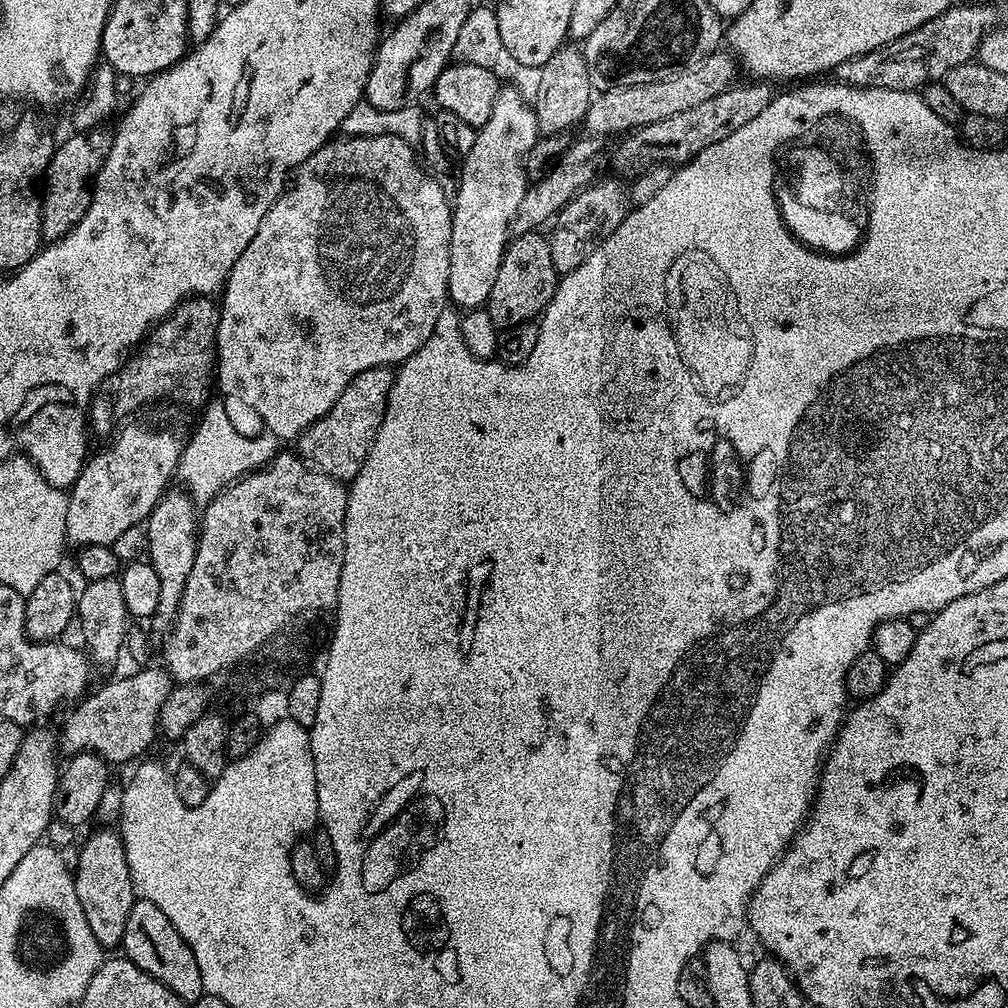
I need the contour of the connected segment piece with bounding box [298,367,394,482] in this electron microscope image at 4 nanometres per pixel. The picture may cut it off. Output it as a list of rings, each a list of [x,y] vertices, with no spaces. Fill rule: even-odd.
[[[391,367],[371,368],[358,374],[342,390],[338,402],[322,418],[318,418],[298,437],[298,452],[314,468],[341,482],[350,482],[360,473],[368,457],[376,431],[384,417],[392,393],[394,372]]]

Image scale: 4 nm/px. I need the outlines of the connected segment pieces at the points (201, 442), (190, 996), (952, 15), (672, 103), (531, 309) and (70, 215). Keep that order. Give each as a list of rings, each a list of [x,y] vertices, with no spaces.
[[[212,398],[203,405],[204,413],[201,414],[192,437],[181,447],[180,461],[174,473],[175,479],[184,483],[181,484],[183,491],[189,493],[200,506],[209,504],[217,492],[227,488],[232,481],[265,467],[282,448],[282,441],[273,432],[260,430],[257,436],[239,432],[227,406],[223,404],[225,401],[220,400]]]
[[[138,898],[132,903],[130,918],[126,918],[122,952],[127,959],[146,970],[146,974],[158,978],[162,986],[174,990],[174,994],[178,994],[178,998],[182,998],[185,1005],[195,1005],[198,998],[206,995],[202,986],[202,974],[198,970],[198,958],[194,958],[194,950],[190,950],[186,938],[182,938],[178,930],[174,930],[174,922],[170,922],[170,918],[166,918],[166,914],[162,914],[162,910],[154,906],[154,902]]]
[[[953,3],[938,18],[910,30],[902,38],[882,46],[878,50],[870,50],[861,56],[850,58],[842,62],[834,70],[834,76],[839,83],[849,84],[855,88],[885,88],[886,90],[902,90],[903,92],[915,92],[923,89],[925,84],[934,84],[943,81],[954,66],[962,66],[969,63],[975,57],[982,38],[1001,23],[1000,12],[992,4],[960,4]]]
[[[727,51],[711,52],[695,66],[670,78],[599,93],[588,107],[588,113],[582,121],[583,127],[588,127],[593,137],[609,138],[608,136],[619,137],[621,134],[631,133],[635,129],[662,122],[666,118],[674,118],[674,114],[682,114],[682,110],[691,110],[692,107],[714,98],[714,94],[722,94],[726,89],[733,87],[735,80],[732,79],[735,78],[736,72],[738,73],[735,61]]]
[[[543,231],[527,232],[512,236],[504,257],[498,266],[494,286],[490,289],[486,311],[496,324],[497,329],[512,328],[519,323],[535,321],[543,313],[544,307],[554,298],[558,273],[554,258],[550,258],[548,237]]]
[[[106,130],[77,131],[55,145],[52,162],[42,181],[40,198],[40,234],[45,241],[61,240],[79,222],[92,201],[96,175],[110,154],[112,132]]]

